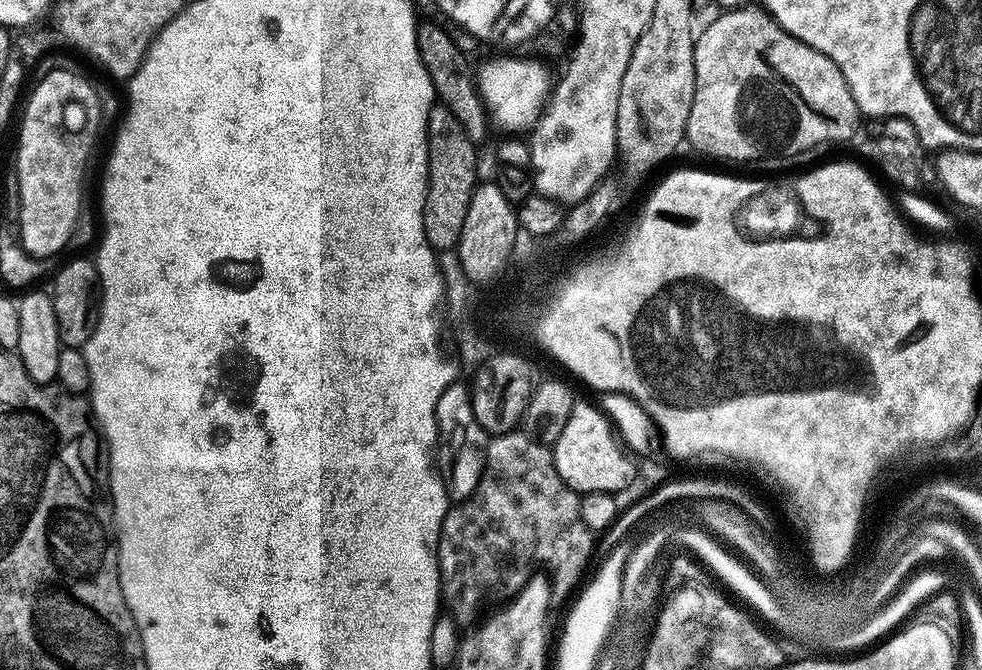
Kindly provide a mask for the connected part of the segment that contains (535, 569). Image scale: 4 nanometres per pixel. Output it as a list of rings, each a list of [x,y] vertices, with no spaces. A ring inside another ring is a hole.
[[[513,430],[493,435],[484,449],[482,478],[466,499],[449,507],[440,527],[440,541],[436,548],[472,548],[472,556],[480,554],[480,568],[490,572],[508,588],[518,586],[521,592],[526,582],[545,568],[552,575],[551,587],[555,595],[573,595],[572,587],[580,580],[588,559],[592,556],[593,533],[589,532],[580,514],[580,496],[561,478],[556,469],[552,448],[533,440],[523,430]]]

